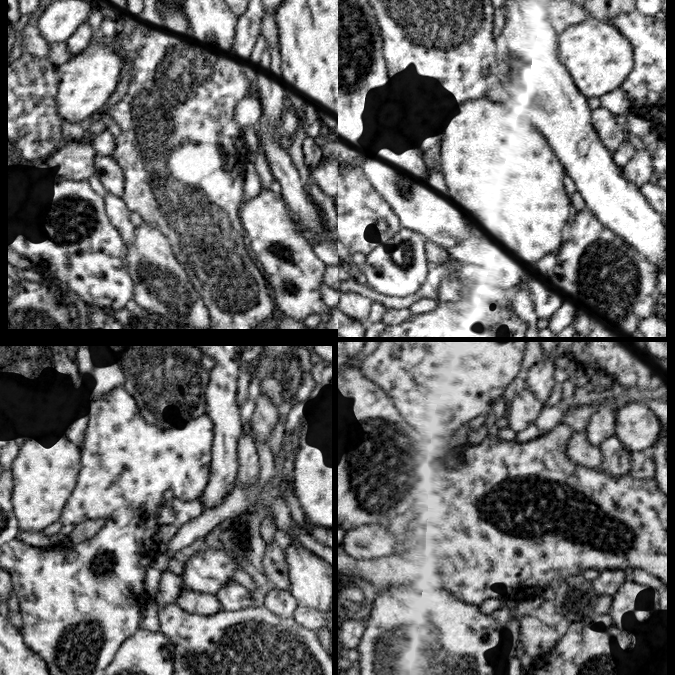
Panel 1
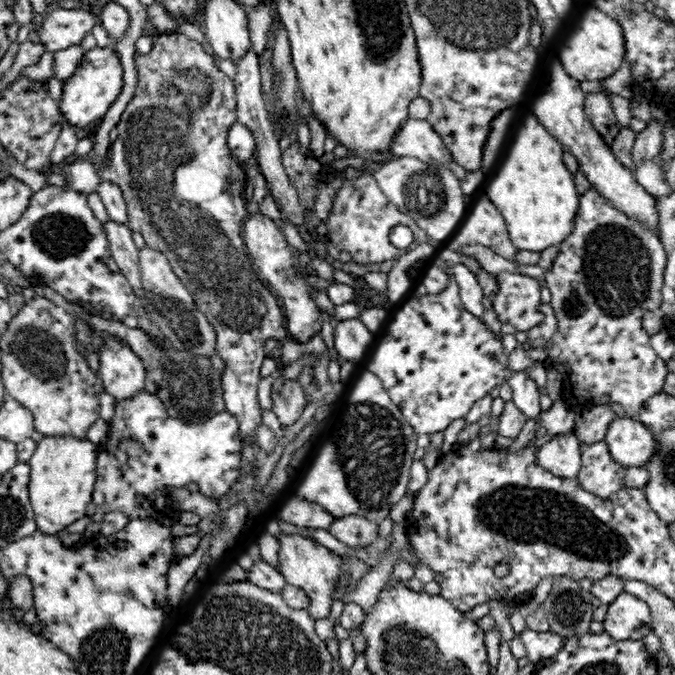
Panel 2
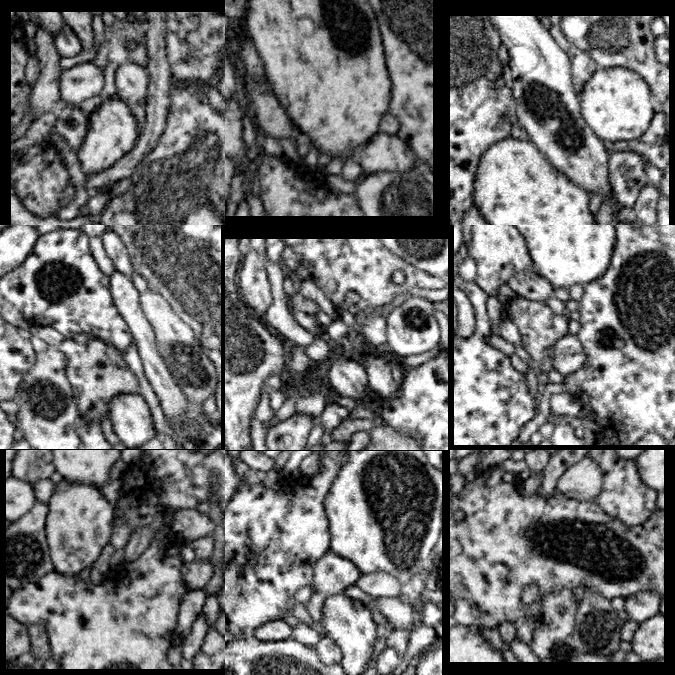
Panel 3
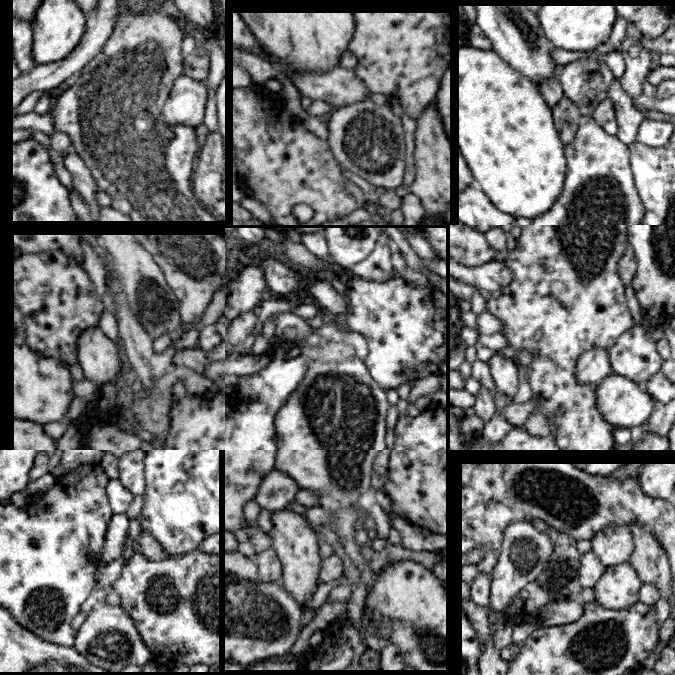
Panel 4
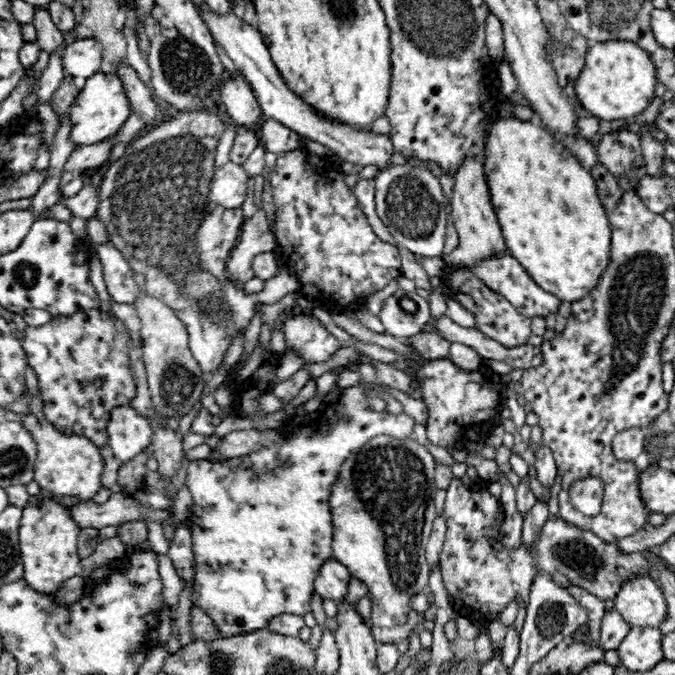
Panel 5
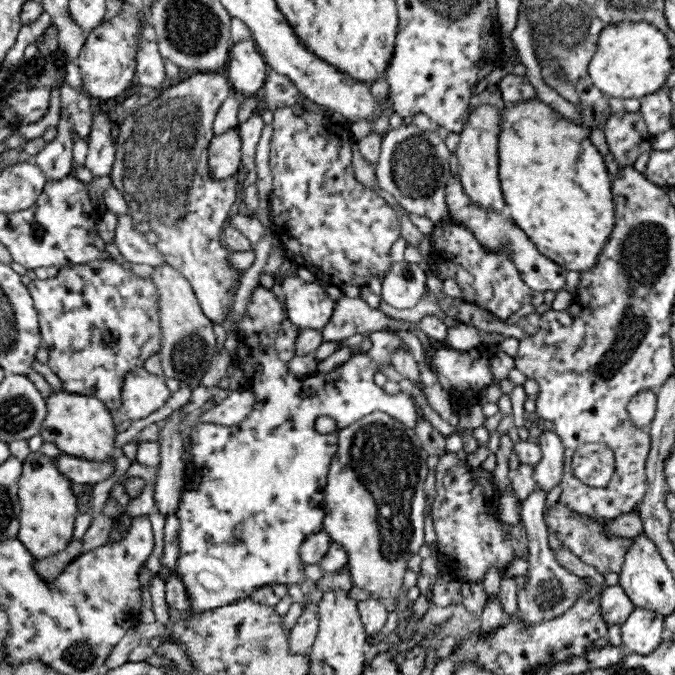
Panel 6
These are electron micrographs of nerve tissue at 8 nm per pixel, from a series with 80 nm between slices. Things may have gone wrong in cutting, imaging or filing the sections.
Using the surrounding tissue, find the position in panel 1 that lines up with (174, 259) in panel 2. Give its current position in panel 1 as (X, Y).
(175, 240)

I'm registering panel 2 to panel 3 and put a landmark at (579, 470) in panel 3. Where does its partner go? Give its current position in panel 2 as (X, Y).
(555, 444)

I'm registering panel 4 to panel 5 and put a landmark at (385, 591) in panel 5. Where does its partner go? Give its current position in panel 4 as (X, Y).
(330, 502)

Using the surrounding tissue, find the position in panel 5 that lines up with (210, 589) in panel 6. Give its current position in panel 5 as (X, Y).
(230, 621)

